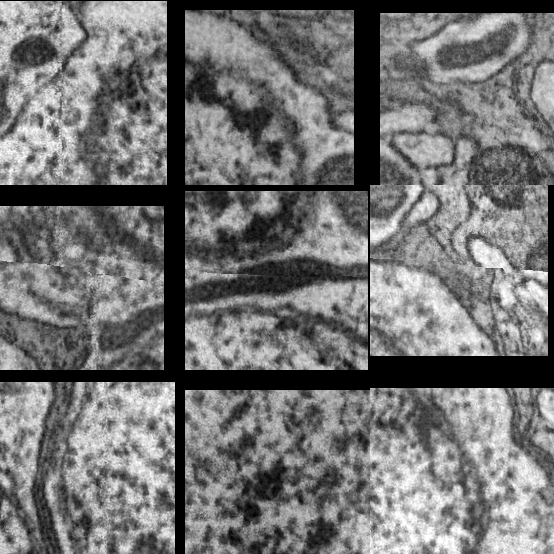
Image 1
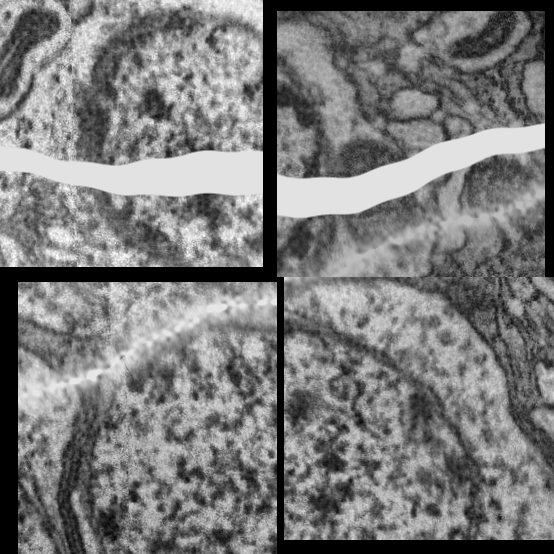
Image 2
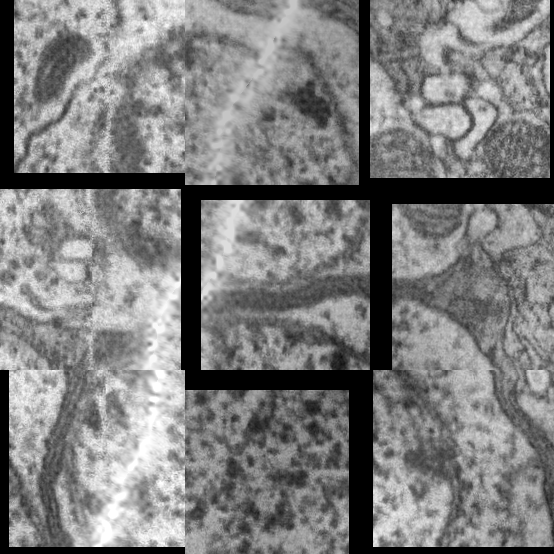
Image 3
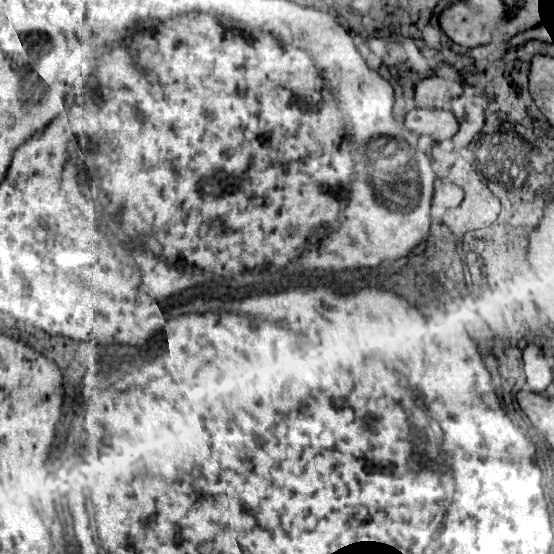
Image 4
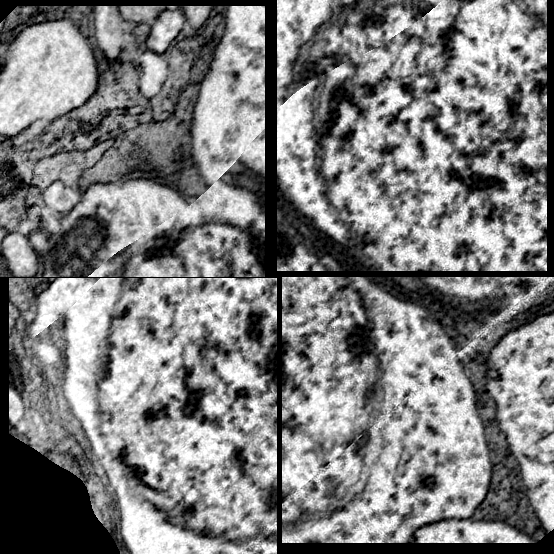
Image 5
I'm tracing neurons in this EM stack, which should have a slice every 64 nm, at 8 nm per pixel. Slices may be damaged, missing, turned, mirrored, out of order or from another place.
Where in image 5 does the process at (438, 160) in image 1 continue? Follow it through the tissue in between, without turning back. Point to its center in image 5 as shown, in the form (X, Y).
(23, 261)

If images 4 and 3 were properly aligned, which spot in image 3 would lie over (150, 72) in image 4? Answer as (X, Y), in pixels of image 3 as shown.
(178, 77)

